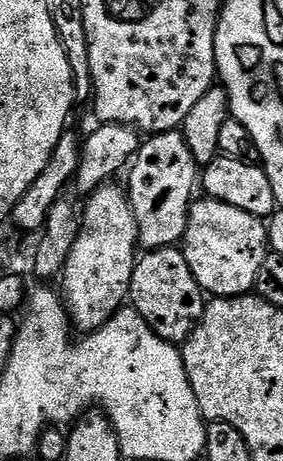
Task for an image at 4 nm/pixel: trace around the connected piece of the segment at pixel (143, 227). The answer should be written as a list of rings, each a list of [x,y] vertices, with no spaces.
[[[181,132],[147,136],[129,166],[129,173],[128,196],[138,224],[139,246],[146,251],[177,246],[186,233],[193,193],[194,189],[196,193],[196,182],[200,177],[200,166],[192,151],[188,151]]]

